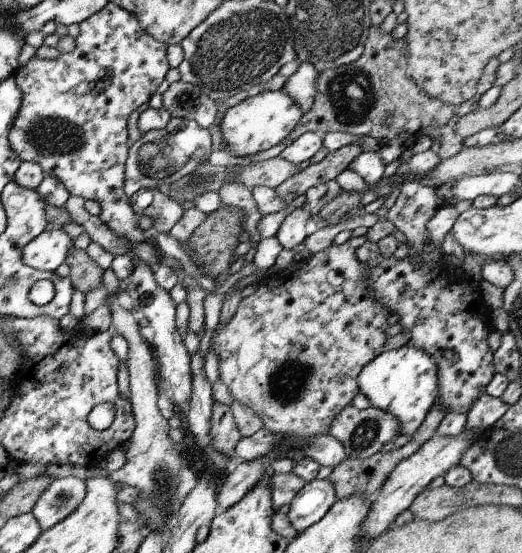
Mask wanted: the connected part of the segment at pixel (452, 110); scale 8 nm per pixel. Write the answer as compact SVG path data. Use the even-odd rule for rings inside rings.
M371 25L369 31L369 37L365 42L364 52L360 55L358 60L351 62L347 65L342 65L336 68L329 68L318 73L316 77L316 96L312 108L307 113L302 115L300 122L294 127L294 130L285 138L282 142L284 144L290 144L295 141L302 134L308 131L316 131L324 133L328 132L350 132L350 134L356 134L358 136L372 136L377 141L382 138L387 141L400 134L408 134L406 146L410 148L416 139L420 136L428 136L432 140L440 140L441 149L438 153L441 160L449 159L456 156L463 148L463 138L457 135L455 126L458 120L468 113L473 113L478 110L482 110L478 101L482 94L492 87L492 83L496 78L496 70L500 65L498 57L492 57L479 79L479 86L477 87L476 94L466 102L459 105L453 105L452 103L441 102L440 99L431 97L427 92L424 92L416 83L415 80L408 74L408 54L407 39L394 38L391 33L382 32L380 25Z

